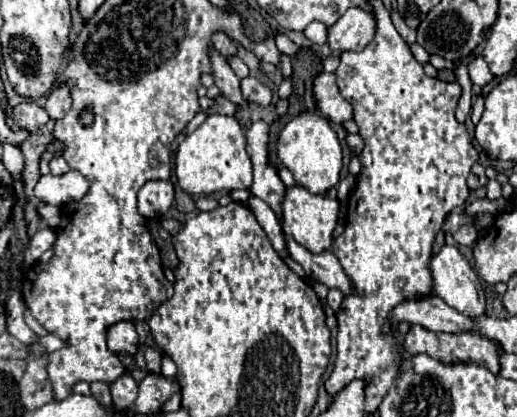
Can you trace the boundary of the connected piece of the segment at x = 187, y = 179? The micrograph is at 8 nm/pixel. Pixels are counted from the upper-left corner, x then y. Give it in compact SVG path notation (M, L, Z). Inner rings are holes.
M208 115L206 121L180 143L176 153L176 177L178 185L188 195L212 195L214 191L250 189L252 163L246 153L246 137L240 123L228 115Z

